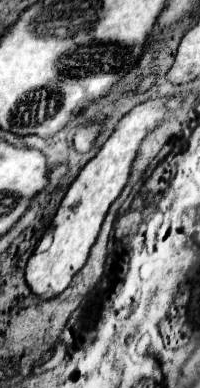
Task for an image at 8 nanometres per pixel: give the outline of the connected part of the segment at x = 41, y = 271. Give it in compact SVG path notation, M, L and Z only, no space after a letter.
M151 99L147 103L137 105L127 117L123 117L119 121L117 129L105 141L105 145L99 149L99 153L83 167L83 171L71 183L67 195L63 197L61 207L59 207L59 211L51 223L51 227L47 229L47 233L51 233L51 237L53 237L51 247L43 253L35 251L29 259L31 263L25 269L25 281L27 281L33 295L47 301L47 299L61 295L69 287L73 275L87 261L89 249L99 235L99 229L101 229L103 217L107 215L109 205L119 197L119 193L123 191L123 187L129 179L131 163L137 155L137 149L139 149L143 137L149 131L153 131L155 125L167 113L173 113L179 107L181 107L181 99Z

